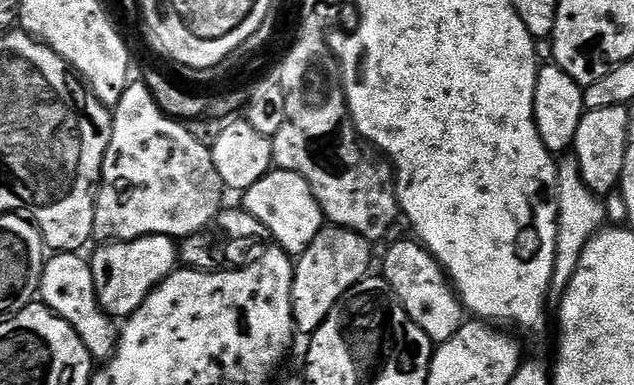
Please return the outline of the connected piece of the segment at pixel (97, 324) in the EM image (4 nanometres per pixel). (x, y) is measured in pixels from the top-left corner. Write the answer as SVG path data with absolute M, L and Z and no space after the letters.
M78 252L51 253L46 259L46 266L42 269L38 293L41 305L63 318L76 332L76 336L84 340L84 348L88 348L95 363L102 364L113 358L114 351L118 348L120 330L115 319L99 308L96 284L92 280L92 268L89 261L82 257L83 255Z

